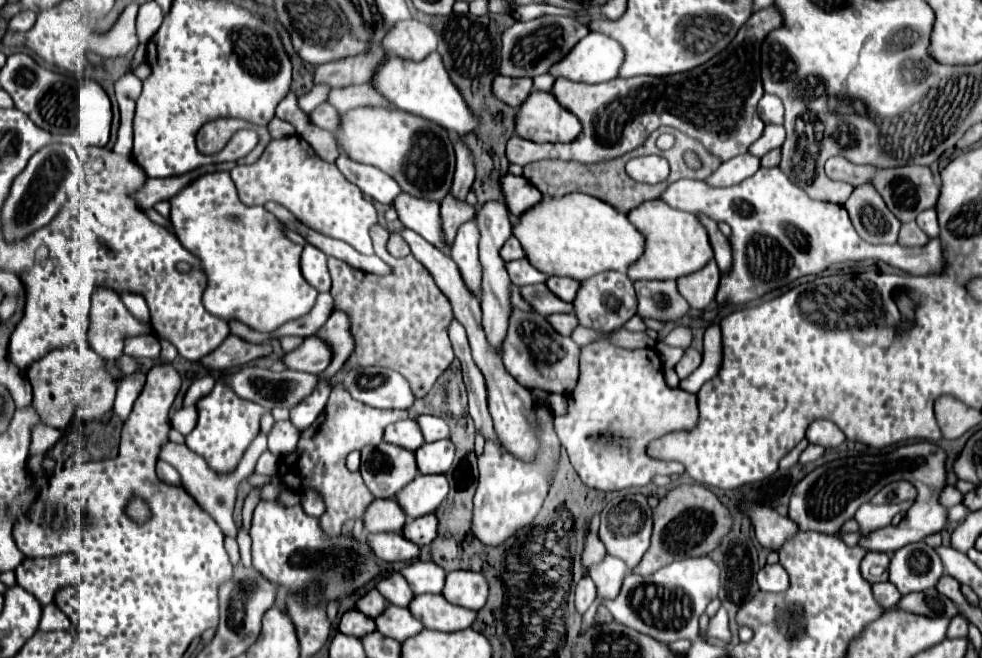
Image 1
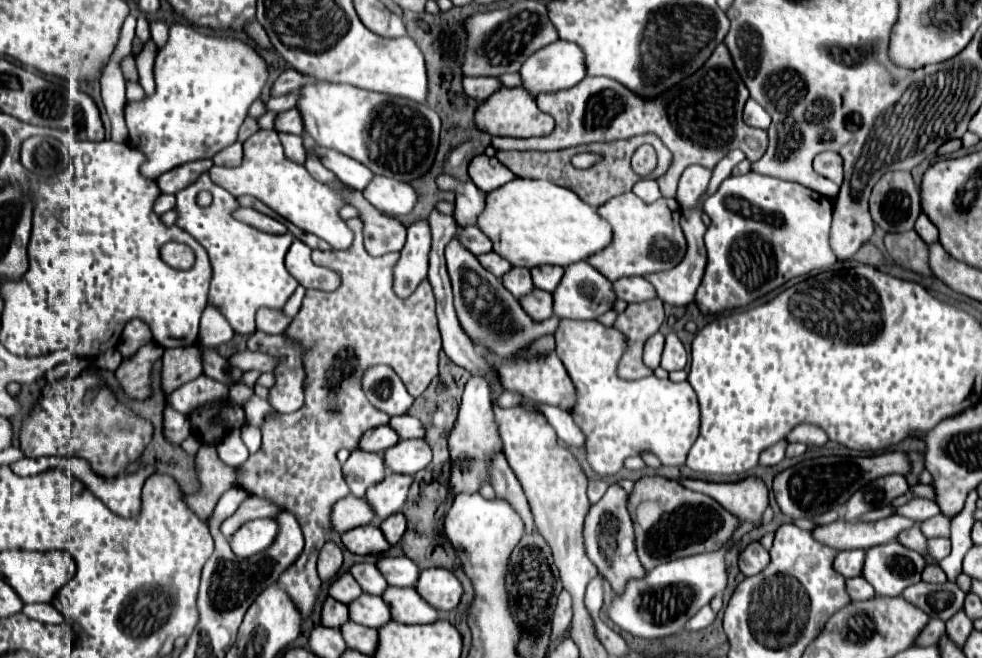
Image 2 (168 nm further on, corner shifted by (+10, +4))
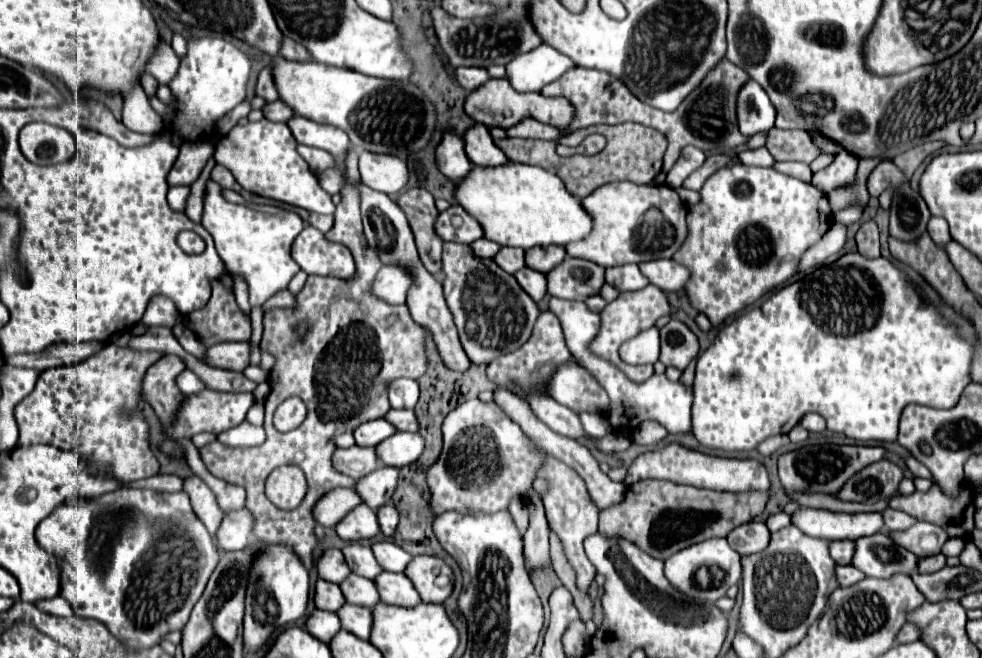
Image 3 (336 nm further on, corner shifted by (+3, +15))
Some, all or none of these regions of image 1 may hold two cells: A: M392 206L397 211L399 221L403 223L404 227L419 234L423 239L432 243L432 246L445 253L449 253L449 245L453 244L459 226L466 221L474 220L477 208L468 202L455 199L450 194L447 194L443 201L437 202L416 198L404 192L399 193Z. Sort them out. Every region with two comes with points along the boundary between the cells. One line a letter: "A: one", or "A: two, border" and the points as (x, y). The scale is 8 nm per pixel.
A: two, border (440, 202), (438, 215), (441, 219), (441, 232), (448, 245)

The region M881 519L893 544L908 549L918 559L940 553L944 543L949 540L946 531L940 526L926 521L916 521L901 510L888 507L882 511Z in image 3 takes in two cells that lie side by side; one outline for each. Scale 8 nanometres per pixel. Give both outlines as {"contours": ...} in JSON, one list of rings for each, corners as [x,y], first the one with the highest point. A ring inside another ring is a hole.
{"contours":[[[[890,507],[886,508],[884,512],[882,511],[881,519],[884,522],[885,532],[904,530],[917,522],[912,516],[906,514],[906,512],[894,510]]],[[[917,521],[904,530],[886,533],[893,540],[893,544],[908,549],[918,559],[940,553],[944,543],[949,540],[943,528],[926,521]]]]}

